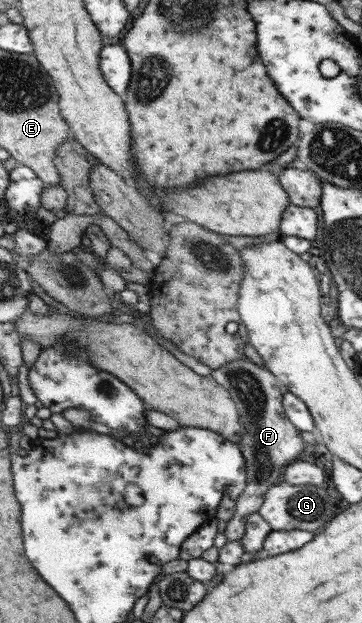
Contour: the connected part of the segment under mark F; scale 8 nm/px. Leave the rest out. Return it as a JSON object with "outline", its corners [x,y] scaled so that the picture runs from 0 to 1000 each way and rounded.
{"outline":[[[674,573],[588,594],[586,602],[649,640],[671,677],[671,703],[657,713],[682,738],[685,778],[663,798],[652,799],[652,822],[627,836],[619,854],[630,867],[666,868],[680,857],[685,827],[718,819],[738,788],[771,777],[762,775],[762,764],[779,762],[796,740],[807,743],[845,724],[845,709],[790,669],[779,650],[782,632],[757,621],[757,600],[735,589],[718,589]]]}

